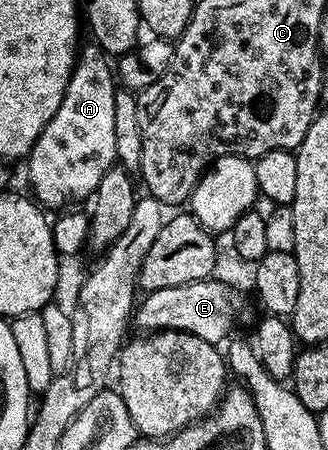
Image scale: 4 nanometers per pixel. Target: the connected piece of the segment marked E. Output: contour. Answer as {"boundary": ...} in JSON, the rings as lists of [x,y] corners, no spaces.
{"boundary":[[[215,279],[189,282],[185,286],[165,286],[161,290],[146,293],[138,301],[133,313],[134,327],[139,327],[139,330],[147,334],[162,331],[188,332],[210,344],[222,345],[232,335],[231,327],[243,312],[243,296],[237,289]]]}

